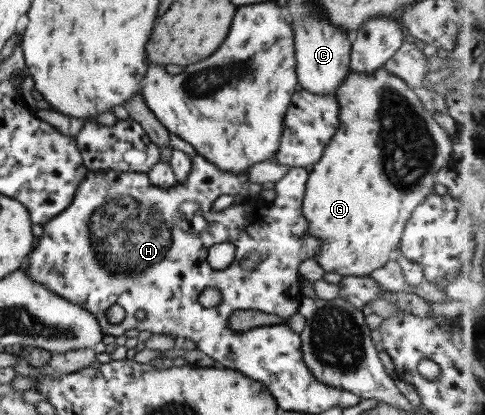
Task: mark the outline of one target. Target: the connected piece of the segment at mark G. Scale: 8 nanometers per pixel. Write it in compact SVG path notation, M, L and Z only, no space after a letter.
M383 67L373 70L371 73L357 73L348 71L343 76L342 82L335 90L335 99L338 105L338 126L330 140L326 143L320 158L312 165L312 170L307 174L305 189L301 205L302 216L306 220L306 233L320 240L320 249L313 258L318 266L326 273L336 273L342 277L368 277L373 270L376 270L393 258L398 248L402 230L416 206L420 206L422 199L433 192L433 184L436 182L444 168L448 167L451 160L451 136L448 127L439 126L430 112L426 111L416 95L401 78L390 74Z

